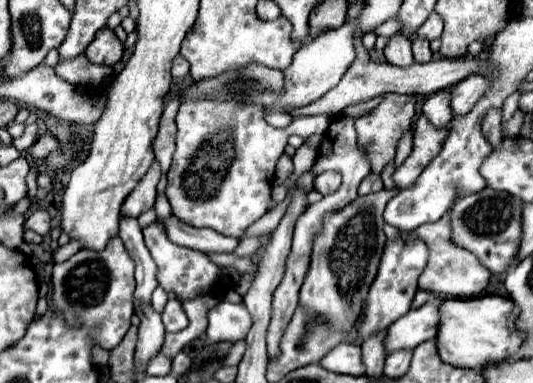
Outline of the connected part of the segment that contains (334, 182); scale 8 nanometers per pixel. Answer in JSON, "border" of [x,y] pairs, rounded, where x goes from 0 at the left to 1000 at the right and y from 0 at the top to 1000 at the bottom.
{"border":[[[604,449],[589,465],[589,496],[597,496],[600,507],[623,507],[638,491],[638,470],[642,460],[634,460],[634,449]]]}

